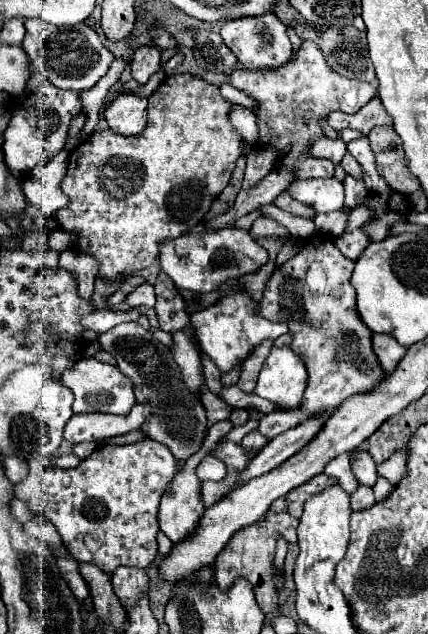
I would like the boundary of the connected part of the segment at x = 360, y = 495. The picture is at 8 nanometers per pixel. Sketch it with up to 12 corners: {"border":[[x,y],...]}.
{"border":[[359,485],[351,495],[351,509],[375,505],[373,489]]}

